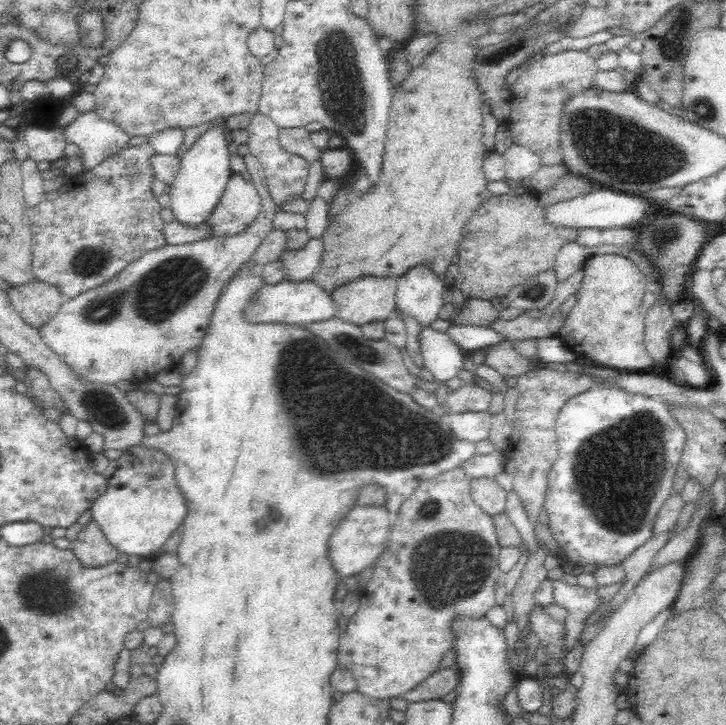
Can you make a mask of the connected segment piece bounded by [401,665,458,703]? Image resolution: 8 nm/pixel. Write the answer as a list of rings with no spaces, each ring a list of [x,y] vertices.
[[[456,665],[448,669],[440,669],[434,674],[428,676],[426,680],[422,680],[418,686],[408,690],[401,696],[408,703],[420,701],[435,701],[449,692],[452,692],[458,684],[458,669]]]

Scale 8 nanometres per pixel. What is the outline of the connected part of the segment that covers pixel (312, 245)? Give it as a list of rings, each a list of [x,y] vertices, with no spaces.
[[[311,238],[300,250],[284,251],[279,263],[292,281],[312,281],[312,277],[320,268],[324,245],[321,238]]]

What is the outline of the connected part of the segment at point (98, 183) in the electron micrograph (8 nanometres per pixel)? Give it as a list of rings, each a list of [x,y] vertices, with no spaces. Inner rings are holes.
[[[148,143],[126,146],[90,172],[70,179],[66,188],[54,194],[45,193],[36,206],[29,207],[33,275],[38,281],[58,287],[63,302],[106,284],[143,254],[166,245],[163,235],[165,223],[160,217],[162,207],[150,191],[155,177],[148,158],[154,153]]]

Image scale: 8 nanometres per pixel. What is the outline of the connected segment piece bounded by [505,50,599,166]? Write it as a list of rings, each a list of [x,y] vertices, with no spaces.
[[[566,50],[543,56],[529,66],[509,91],[512,110],[505,123],[512,133],[513,142],[533,150],[545,166],[562,164],[561,118],[566,102],[592,89],[593,79],[598,72],[597,62],[586,50]]]

